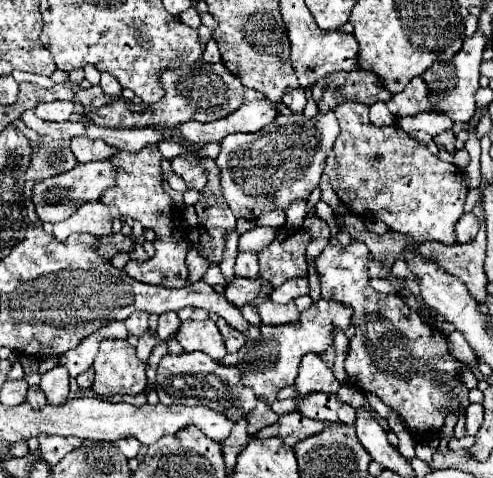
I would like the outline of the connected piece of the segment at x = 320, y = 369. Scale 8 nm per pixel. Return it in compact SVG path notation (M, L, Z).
M306 354L300 362L300 372L296 378L296 408L300 402L312 394L312 392L326 392L326 394L336 394L340 390L340 382L334 378L332 370L322 362L320 356L316 354Z

